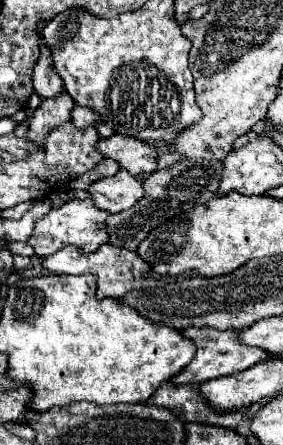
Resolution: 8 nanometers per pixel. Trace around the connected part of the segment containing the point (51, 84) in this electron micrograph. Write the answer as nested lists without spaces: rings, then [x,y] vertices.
[[[40,40],[40,48],[40,58],[34,66],[34,92],[40,96],[40,100],[48,100],[60,96],[64,92],[64,86],[60,82],[60,76],[48,66],[48,48],[44,46],[44,40]]]

